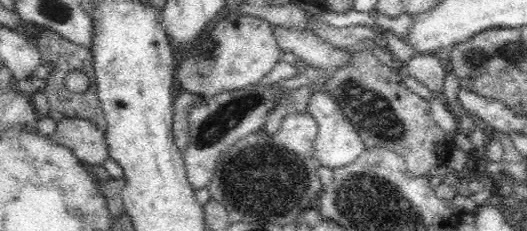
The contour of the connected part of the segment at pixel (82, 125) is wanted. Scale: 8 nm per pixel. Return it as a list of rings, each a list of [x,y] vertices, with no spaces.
[[[69,118],[57,124],[57,131],[51,138],[67,146],[85,166],[103,166],[111,158],[105,131],[93,122]]]

